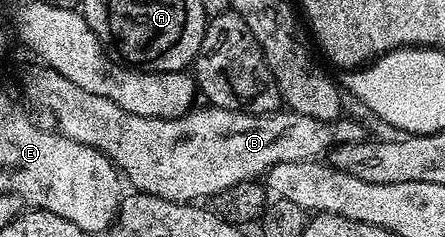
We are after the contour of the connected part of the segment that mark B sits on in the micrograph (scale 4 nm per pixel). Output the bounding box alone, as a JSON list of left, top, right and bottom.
[23,61,368,203]

